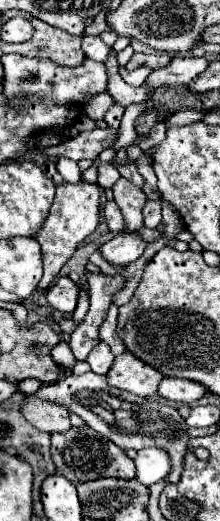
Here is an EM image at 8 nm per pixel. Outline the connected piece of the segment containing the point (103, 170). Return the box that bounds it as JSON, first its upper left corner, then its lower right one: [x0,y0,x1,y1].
[93,157,121,189]

